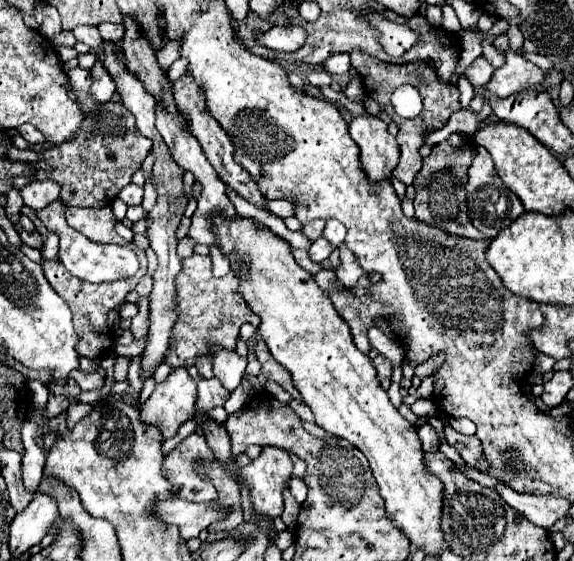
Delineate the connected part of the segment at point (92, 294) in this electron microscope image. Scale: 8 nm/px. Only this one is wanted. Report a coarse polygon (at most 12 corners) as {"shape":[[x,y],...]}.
{"shape":[[42,259],[45,278],[69,304],[79,354],[95,358],[113,344],[105,318],[147,274],[93,284]]}

